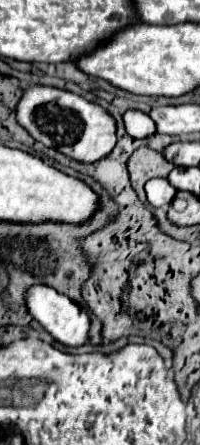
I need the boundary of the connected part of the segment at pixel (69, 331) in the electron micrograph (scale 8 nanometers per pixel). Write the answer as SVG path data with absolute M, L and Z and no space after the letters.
M32 285L26 289L26 307L56 341L72 347L88 343L90 317L66 295L46 285Z

